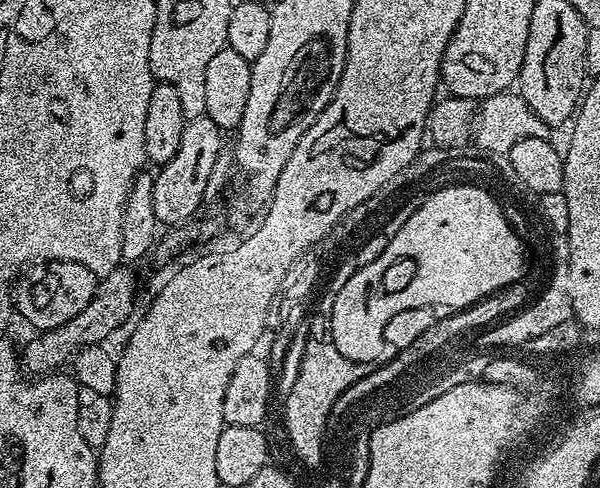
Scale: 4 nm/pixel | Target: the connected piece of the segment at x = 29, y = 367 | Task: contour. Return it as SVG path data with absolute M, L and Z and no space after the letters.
M118 266L97 281L97 293L71 322L63 322L63 326L50 328L48 332L37 332L34 340L29 340L19 352L19 359L24 371L29 374L48 374L65 367L83 348L93 344L104 345L105 339L112 332L117 332L129 320L133 312L133 295L137 292L137 280L133 277L134 270L129 266Z

